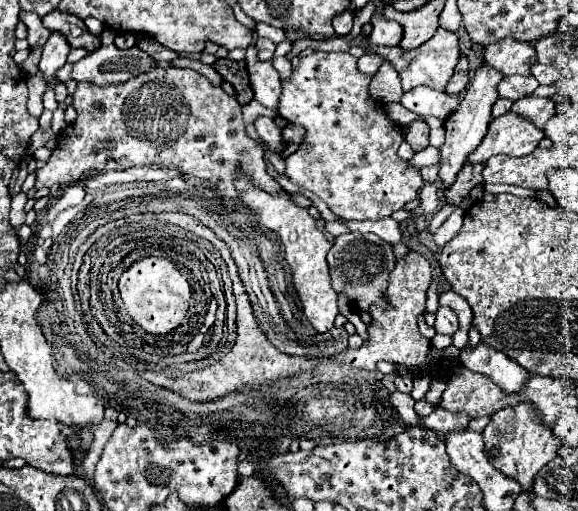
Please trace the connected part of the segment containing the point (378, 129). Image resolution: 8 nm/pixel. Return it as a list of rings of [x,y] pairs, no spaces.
[[[313,52],[309,56],[303,56],[299,66],[293,68],[293,76],[287,84],[283,84],[283,92],[281,92],[281,98],[279,98],[279,114],[289,122],[289,124],[297,124],[297,126],[303,126],[305,128],[305,140],[301,142],[301,146],[285,160],[285,176],[297,184],[299,188],[303,190],[311,190],[315,192],[337,216],[345,218],[345,220],[379,220],[379,218],[385,218],[385,216],[391,216],[391,212],[395,210],[401,210],[405,202],[417,198],[417,192],[419,188],[423,186],[423,180],[421,180],[421,168],[415,168],[411,166],[407,160],[399,158],[397,150],[399,150],[399,144],[401,144],[401,128],[391,122],[385,114],[385,108],[383,104],[377,104],[371,96],[369,96],[369,86],[371,82],[371,76],[365,76],[357,70],[357,58],[351,56],[349,52]]]

